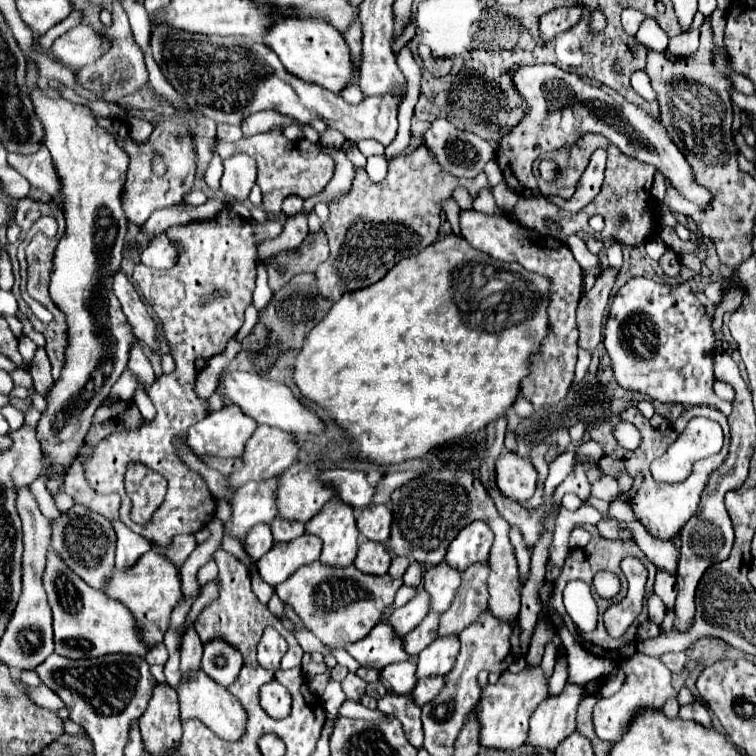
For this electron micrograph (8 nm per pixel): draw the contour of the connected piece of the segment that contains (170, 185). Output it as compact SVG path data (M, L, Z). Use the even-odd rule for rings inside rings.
M98 119L100 125L104 129L108 129L116 143L128 153L130 157L130 165L128 165L128 173L126 173L126 187L124 187L124 195L122 195L122 205L124 205L124 213L128 217L130 223L142 225L146 223L146 219L150 217L152 211L162 209L162 207L170 207L176 205L184 199L186 193L190 193L192 185L194 185L194 171L196 171L196 151L194 151L194 141L190 131L174 121L162 121L160 125L156 125L152 137L148 143L138 145L130 139L128 135L128 125L120 119ZM158 151L162 153L166 165L168 165L168 173L164 177L156 177L150 171L150 159L152 153Z

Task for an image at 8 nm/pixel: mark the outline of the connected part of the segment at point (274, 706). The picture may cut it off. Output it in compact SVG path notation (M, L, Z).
M276 679L260 689L260 703L272 719L284 719L290 713L290 693Z

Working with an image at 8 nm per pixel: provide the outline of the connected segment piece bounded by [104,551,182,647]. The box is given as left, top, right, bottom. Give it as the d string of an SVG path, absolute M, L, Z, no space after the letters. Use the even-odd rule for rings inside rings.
M148 551L138 559L138 563L132 569L126 571L114 569L108 581L108 589L104 593L112 599L118 599L132 611L132 615L138 621L138 631L142 641L146 641L152 647L164 639L164 633L170 627L170 613L182 599L180 571L172 561L168 561L168 557L156 551Z

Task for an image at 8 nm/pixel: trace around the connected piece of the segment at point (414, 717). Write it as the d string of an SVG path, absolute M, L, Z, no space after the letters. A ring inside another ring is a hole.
M384 697L384 699L378 701L378 709L382 713L392 713L394 717L398 717L404 725L408 741L416 749L422 747L424 735L422 735L422 725L420 725L420 707L414 705L414 701L410 701L408 697L392 697L392 699Z

